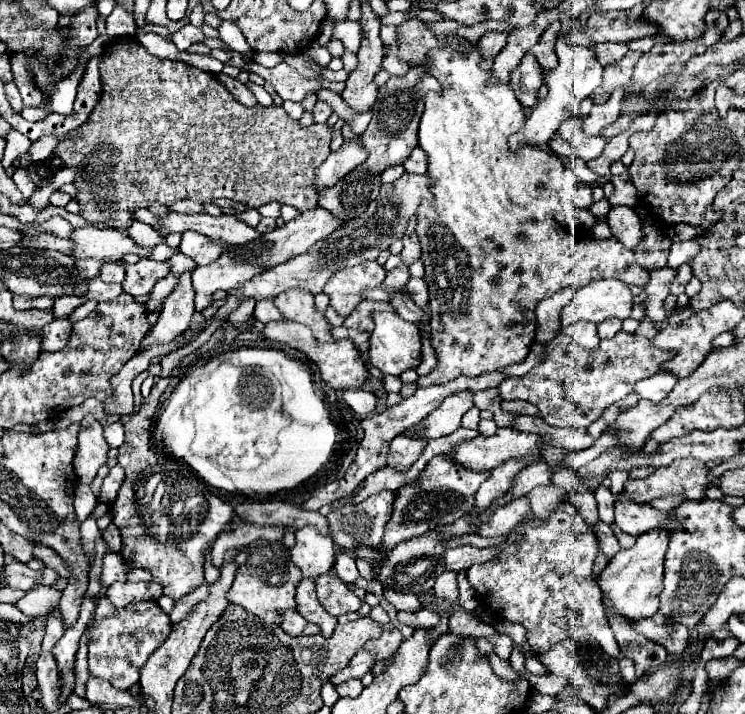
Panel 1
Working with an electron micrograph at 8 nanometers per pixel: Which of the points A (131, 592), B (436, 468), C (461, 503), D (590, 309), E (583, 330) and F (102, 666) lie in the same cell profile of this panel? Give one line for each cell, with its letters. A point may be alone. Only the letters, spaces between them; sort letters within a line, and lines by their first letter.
A
B C
D
E
F

